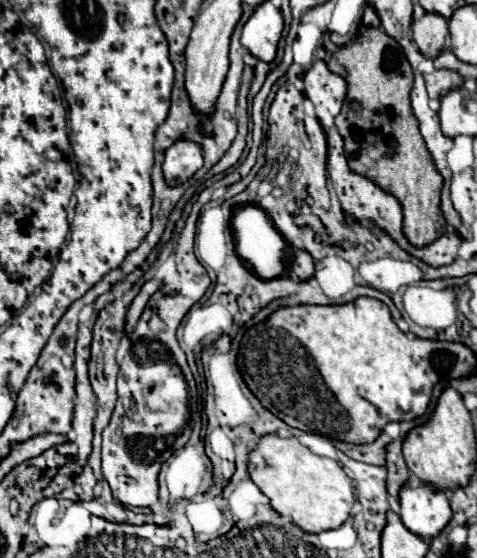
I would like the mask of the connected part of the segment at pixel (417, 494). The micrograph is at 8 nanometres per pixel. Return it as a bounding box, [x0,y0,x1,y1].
[401,484,451,542]

